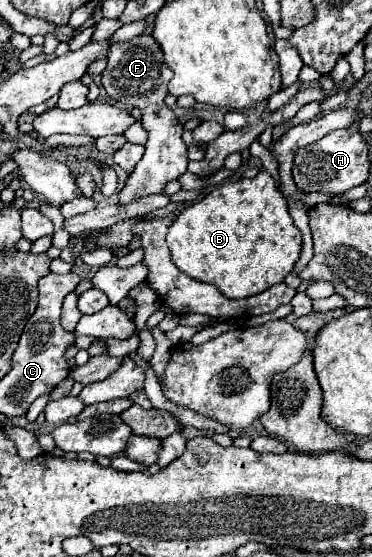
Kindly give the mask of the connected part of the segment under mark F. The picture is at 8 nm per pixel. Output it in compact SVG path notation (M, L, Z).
M140 34L128 42L112 44L108 50L108 66L102 72L102 86L110 98L116 101L124 100L124 104L140 108L142 126L148 132L146 152L136 164L136 170L128 176L126 186L118 192L120 206L126 206L140 198L162 194L166 182L186 172L188 146L182 142L182 126L174 112L164 104L164 98L168 96L166 84L170 78L172 70L164 64L160 46L152 40L150 34Z

